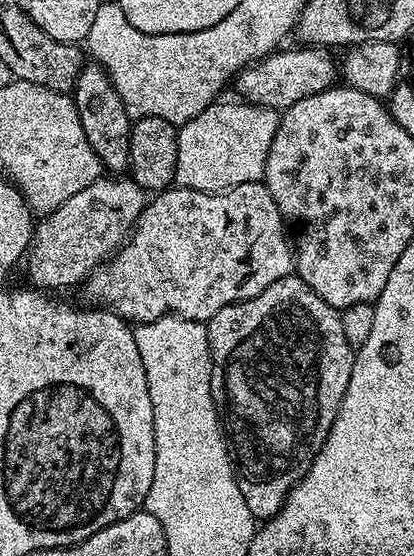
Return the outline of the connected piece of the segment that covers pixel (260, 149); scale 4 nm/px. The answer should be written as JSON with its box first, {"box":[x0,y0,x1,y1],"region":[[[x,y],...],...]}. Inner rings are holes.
{"box":[174,101,280,193],"region":[[[227,101],[211,105],[205,111],[201,111],[201,115],[197,115],[193,119],[189,119],[184,125],[178,126],[179,138],[177,139],[177,171],[175,172],[174,184],[181,189],[192,189],[193,191],[205,191],[206,193],[226,193],[228,189],[237,187],[241,183],[253,183],[254,181],[263,181],[263,172],[265,171],[265,163],[269,159],[269,147],[273,143],[273,135],[277,135],[277,127],[279,126],[280,114],[274,109],[265,109],[262,105],[253,105],[250,103],[238,103]]]}

